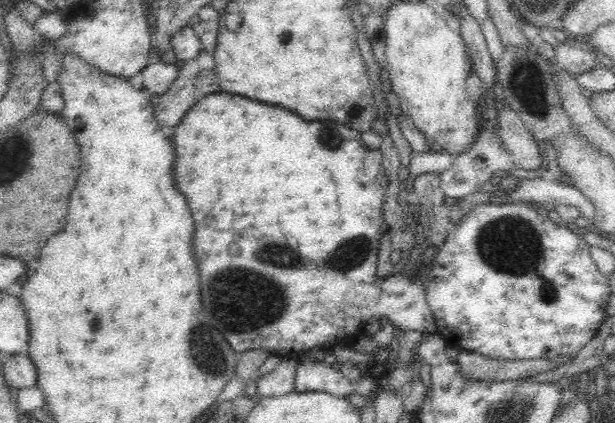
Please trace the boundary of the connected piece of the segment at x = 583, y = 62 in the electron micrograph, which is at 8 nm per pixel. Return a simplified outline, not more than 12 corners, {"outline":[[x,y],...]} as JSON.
{"outline":[[566,39],[555,47],[558,69],[575,77],[595,69],[595,54]]}

